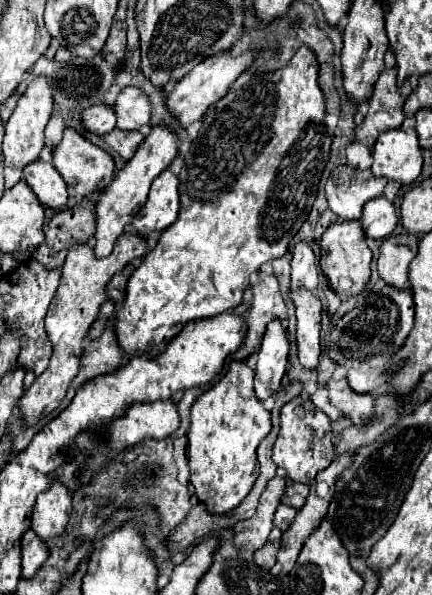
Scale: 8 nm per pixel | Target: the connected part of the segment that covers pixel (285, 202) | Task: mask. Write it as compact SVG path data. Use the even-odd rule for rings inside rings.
M305 45L293 55L291 63L285 69L279 69L271 75L261 75L261 77L251 77L251 81L247 85L243 85L237 91L229 91L221 101L217 101L211 107L211 113L205 113L203 117L203 125L197 133L197 139L191 143L189 151L185 153L185 171L179 173L179 197L181 197L181 207L179 207L179 217L173 225L169 225L161 237L157 239L157 245L153 251L149 251L141 265L133 271L127 289L125 289L125 301L123 305L119 305L119 309L115 311L115 337L117 343L121 347L123 357L133 357L133 355L159 355L167 343L185 327L187 321L193 319L205 319L205 317L213 317L219 315L223 311L235 309L241 301L243 301L243 293L245 287L249 285L249 277L251 273L255 273L265 261L273 261L281 255L285 255L289 241L295 237L295 233L301 229L301 225L305 223L305 219L309 217L309 211L313 207L313 201L317 197L317 185L323 173L323 167L329 161L329 149L331 149L331 135L327 133L325 125L323 125L323 117L325 117L325 99L323 93L317 85L317 61L311 49L307 49Z

